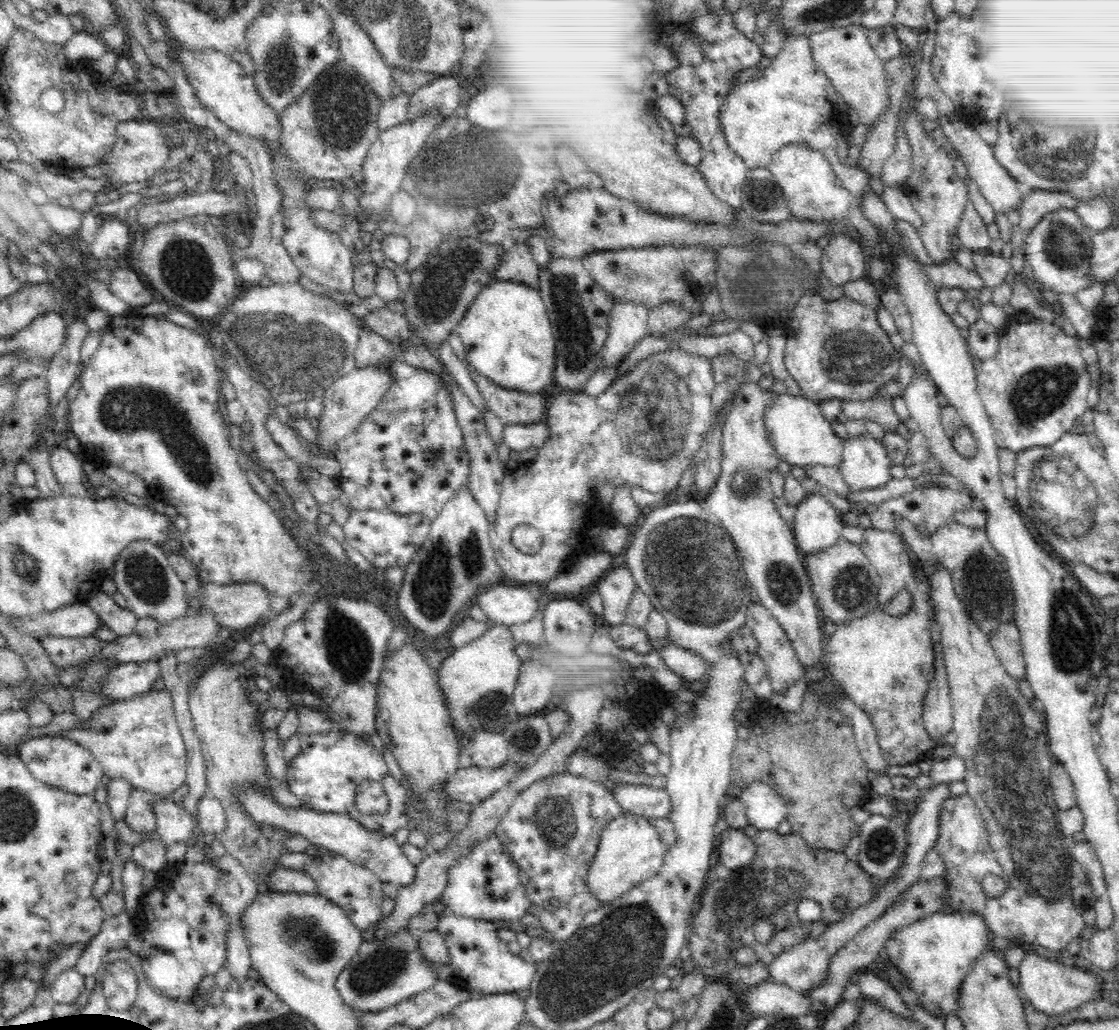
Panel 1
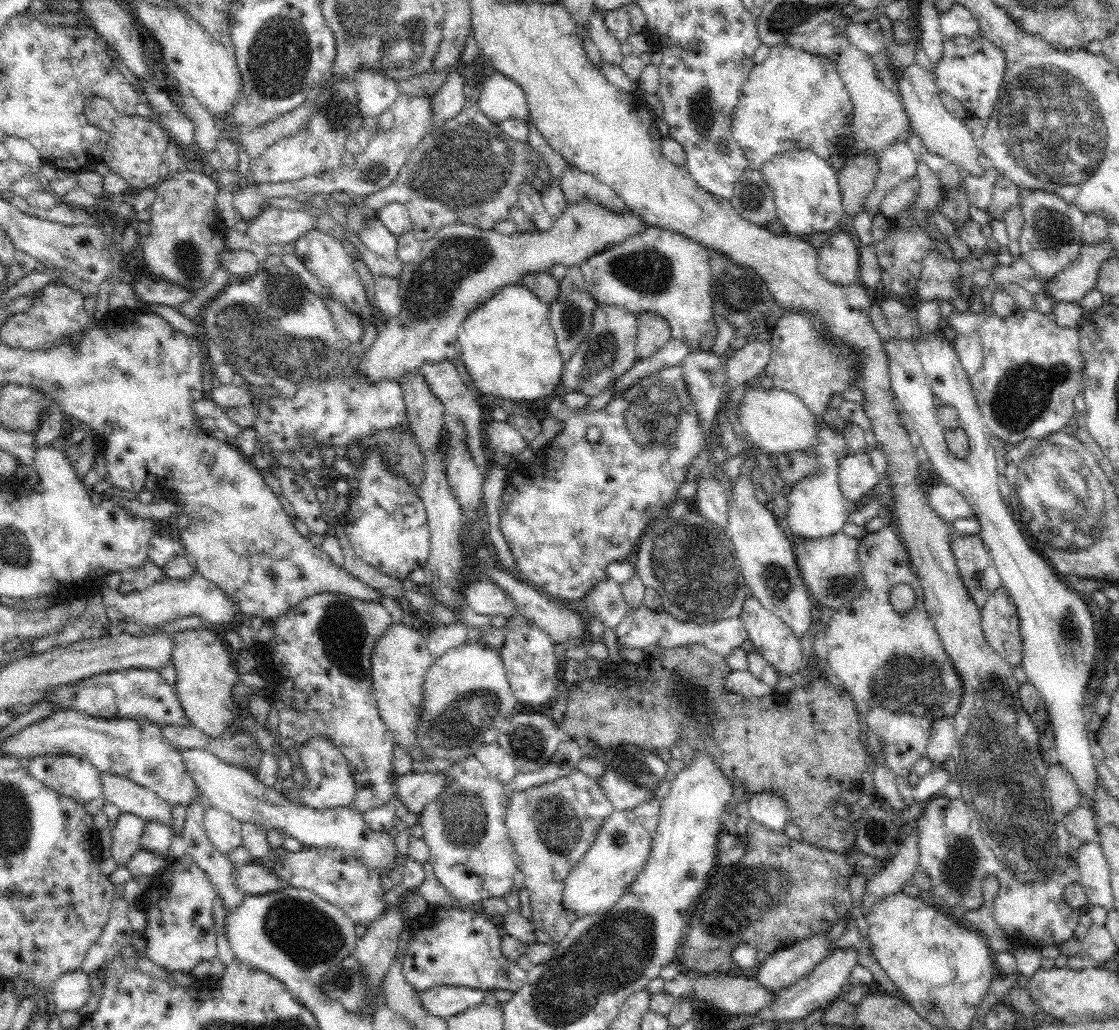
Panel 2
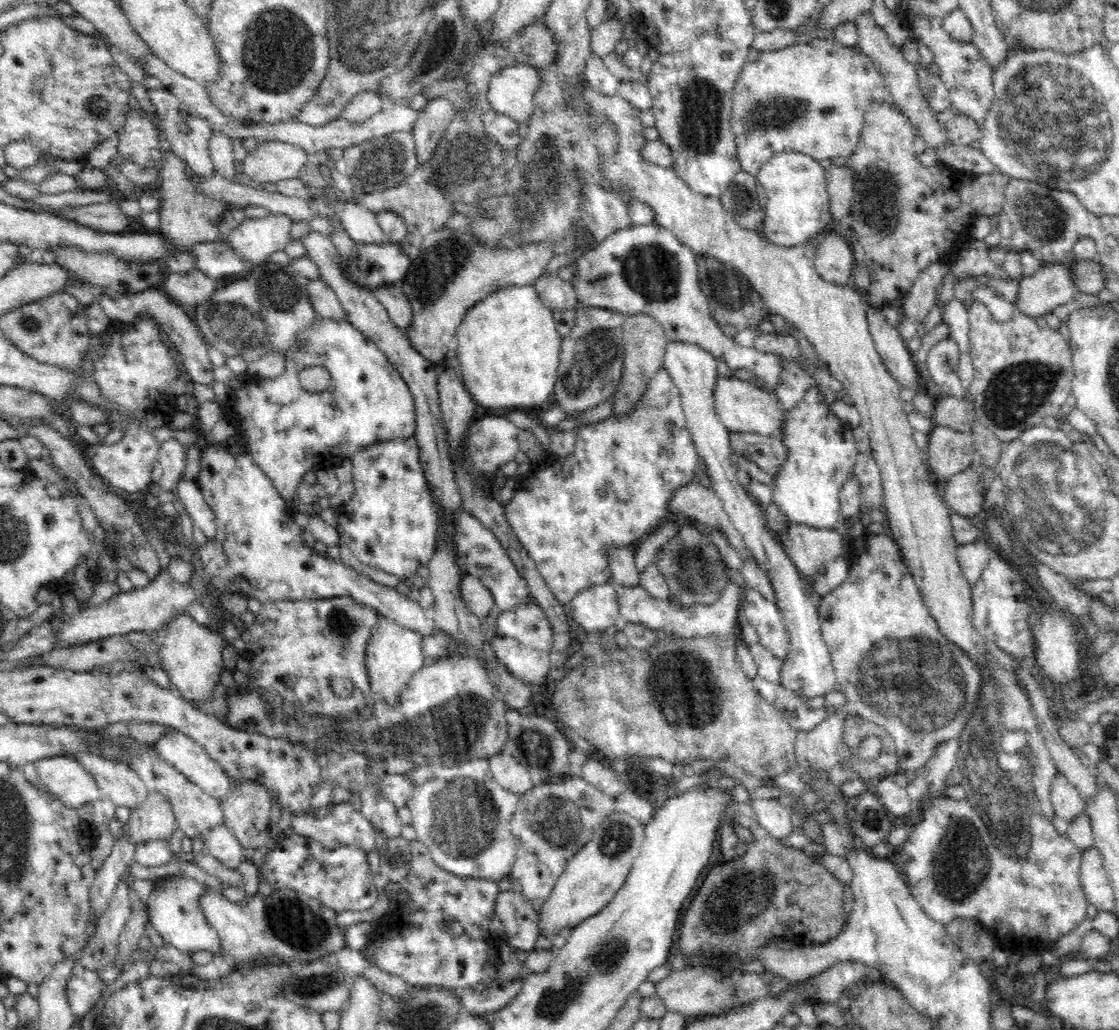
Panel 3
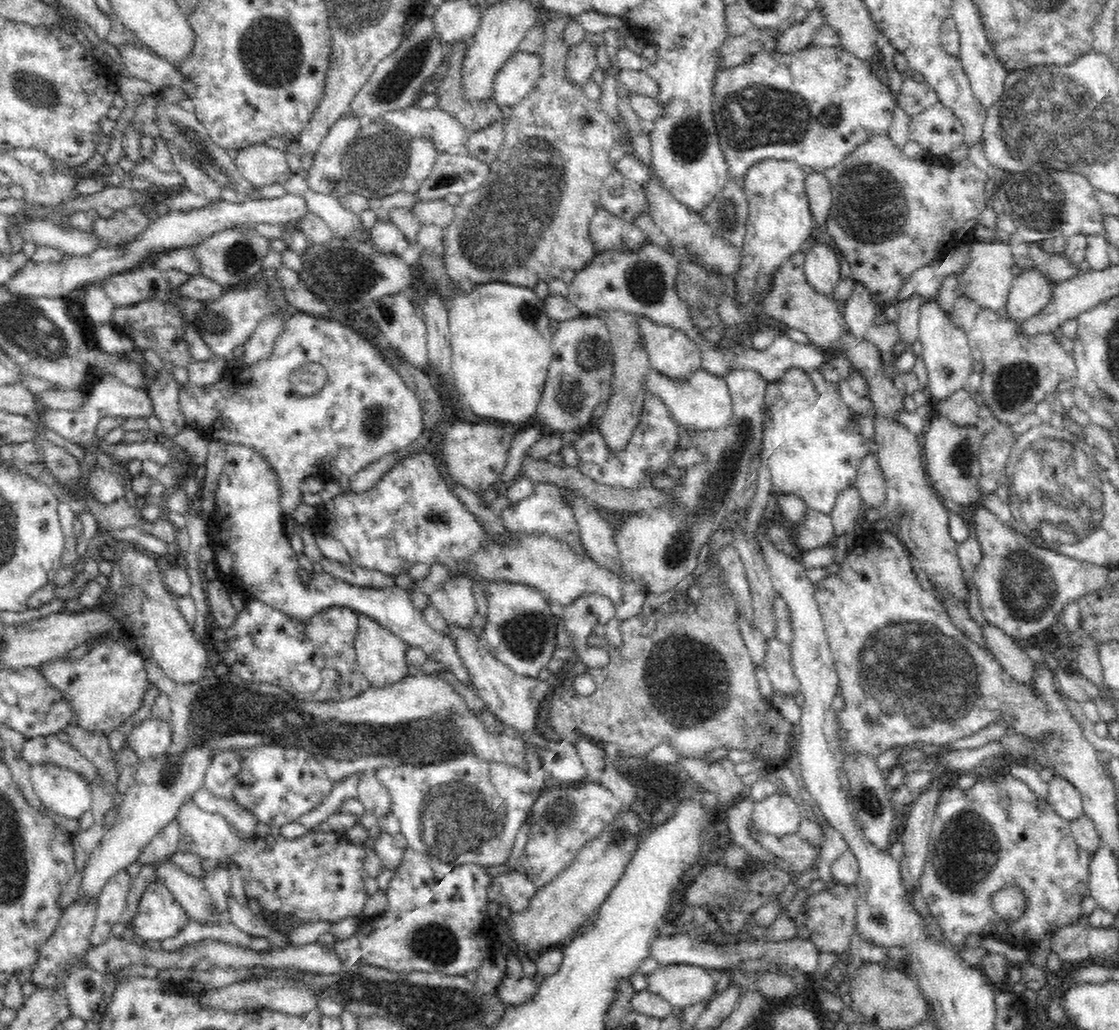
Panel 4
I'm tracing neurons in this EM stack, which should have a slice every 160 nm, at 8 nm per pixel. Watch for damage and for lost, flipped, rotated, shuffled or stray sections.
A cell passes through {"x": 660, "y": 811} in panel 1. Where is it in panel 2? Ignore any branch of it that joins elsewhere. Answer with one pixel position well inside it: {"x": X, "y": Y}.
{"x": 624, "y": 796}

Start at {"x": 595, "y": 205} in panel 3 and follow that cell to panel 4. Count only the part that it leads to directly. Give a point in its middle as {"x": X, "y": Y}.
{"x": 609, "y": 233}

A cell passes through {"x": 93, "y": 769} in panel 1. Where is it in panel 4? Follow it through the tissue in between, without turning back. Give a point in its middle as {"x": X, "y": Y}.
{"x": 62, "y": 790}

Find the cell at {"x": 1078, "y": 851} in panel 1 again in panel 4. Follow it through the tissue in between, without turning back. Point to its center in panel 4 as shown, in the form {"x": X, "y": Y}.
{"x": 1105, "y": 887}

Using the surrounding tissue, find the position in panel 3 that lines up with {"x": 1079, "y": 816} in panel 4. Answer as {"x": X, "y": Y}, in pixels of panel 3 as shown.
{"x": 1074, "y": 822}

